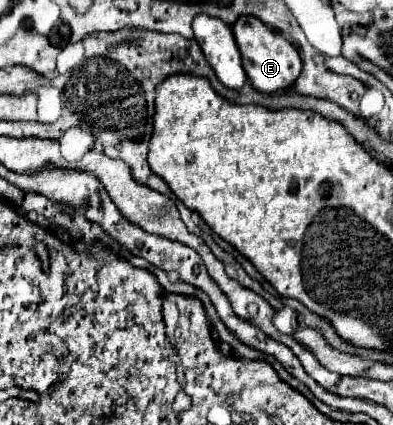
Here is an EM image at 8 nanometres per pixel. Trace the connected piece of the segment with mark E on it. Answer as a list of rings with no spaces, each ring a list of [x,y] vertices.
[[[239,17],[239,21],[233,25],[233,33],[241,51],[243,69],[257,91],[275,93],[289,89],[295,83],[303,69],[303,61],[297,47],[291,41],[287,41],[281,33],[269,29],[267,25],[261,25],[257,17]]]

